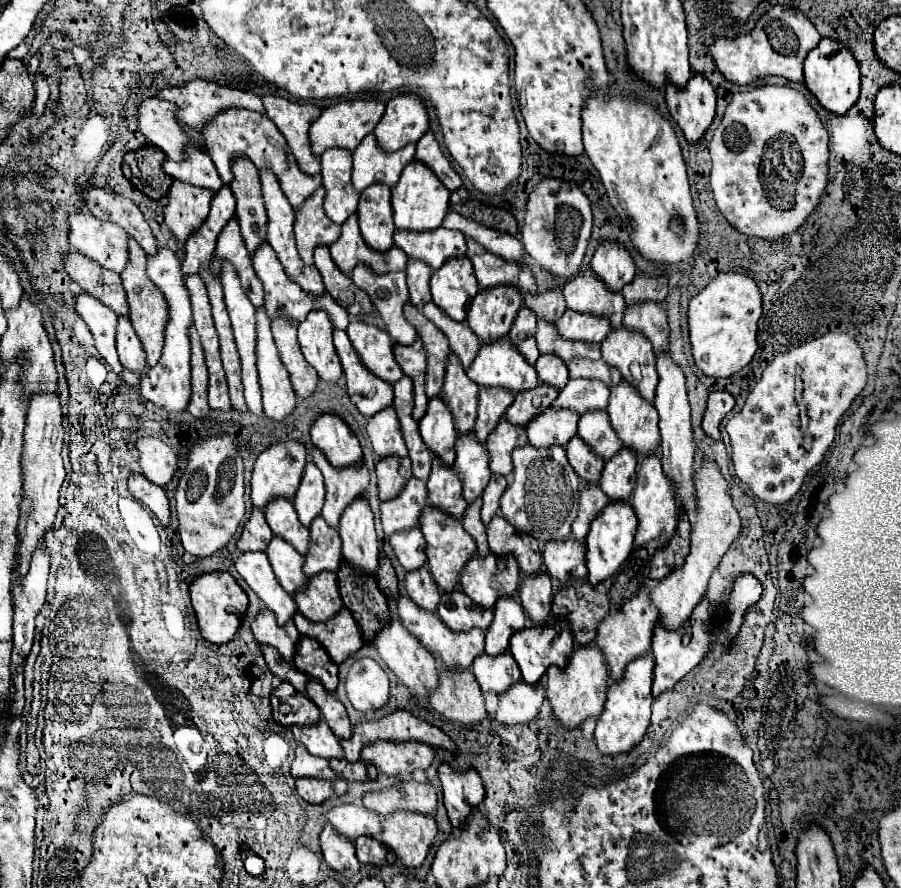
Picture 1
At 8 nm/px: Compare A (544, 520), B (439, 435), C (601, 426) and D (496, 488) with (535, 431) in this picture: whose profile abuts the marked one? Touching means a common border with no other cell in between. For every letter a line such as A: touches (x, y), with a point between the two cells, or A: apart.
A: touches (547, 446)
B: apart
C: touches (577, 423)
D: apart

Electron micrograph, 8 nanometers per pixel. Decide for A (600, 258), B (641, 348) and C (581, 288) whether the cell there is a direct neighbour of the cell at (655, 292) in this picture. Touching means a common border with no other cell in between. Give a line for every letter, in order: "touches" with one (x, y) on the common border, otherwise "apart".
A: touches (629, 282)
B: apart
C: touches (624, 297)

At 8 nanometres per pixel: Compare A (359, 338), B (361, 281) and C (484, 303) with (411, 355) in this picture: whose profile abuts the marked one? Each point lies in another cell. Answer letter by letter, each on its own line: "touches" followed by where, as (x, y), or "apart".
A: touches (397, 360)
B: touches (406, 344)
C: apart

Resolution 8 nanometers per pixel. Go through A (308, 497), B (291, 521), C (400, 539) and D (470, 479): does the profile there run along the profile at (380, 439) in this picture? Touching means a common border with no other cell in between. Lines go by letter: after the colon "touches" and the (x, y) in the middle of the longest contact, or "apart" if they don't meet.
A: apart
B: apart
C: apart
D: apart

